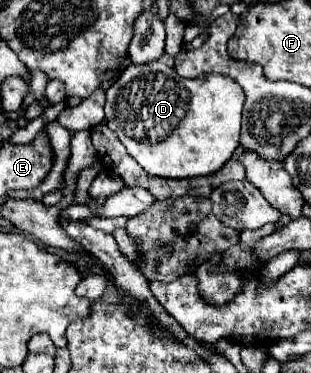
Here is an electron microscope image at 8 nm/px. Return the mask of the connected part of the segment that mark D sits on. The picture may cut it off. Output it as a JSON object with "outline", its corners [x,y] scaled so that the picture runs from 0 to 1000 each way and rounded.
{"outline":[[[524,164],[466,174],[421,169],[395,190],[383,217],[357,239],[344,239],[338,330],[376,357],[415,416],[434,421],[479,469],[543,480],[640,475],[704,458],[768,394],[781,271],[781,239],[730,201],[653,196],[627,212],[588,212],[556,180],[531,174]]]}

